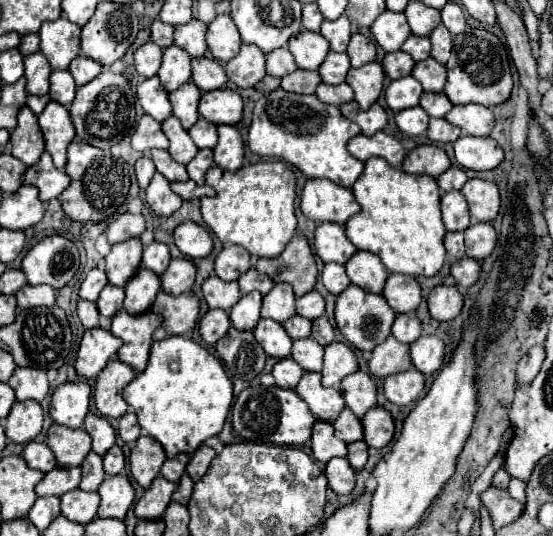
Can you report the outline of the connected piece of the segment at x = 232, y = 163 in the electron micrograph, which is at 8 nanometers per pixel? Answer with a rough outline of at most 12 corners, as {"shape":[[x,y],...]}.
{"shape":[[217,125],[215,165],[237,171],[243,139],[233,125]]}

